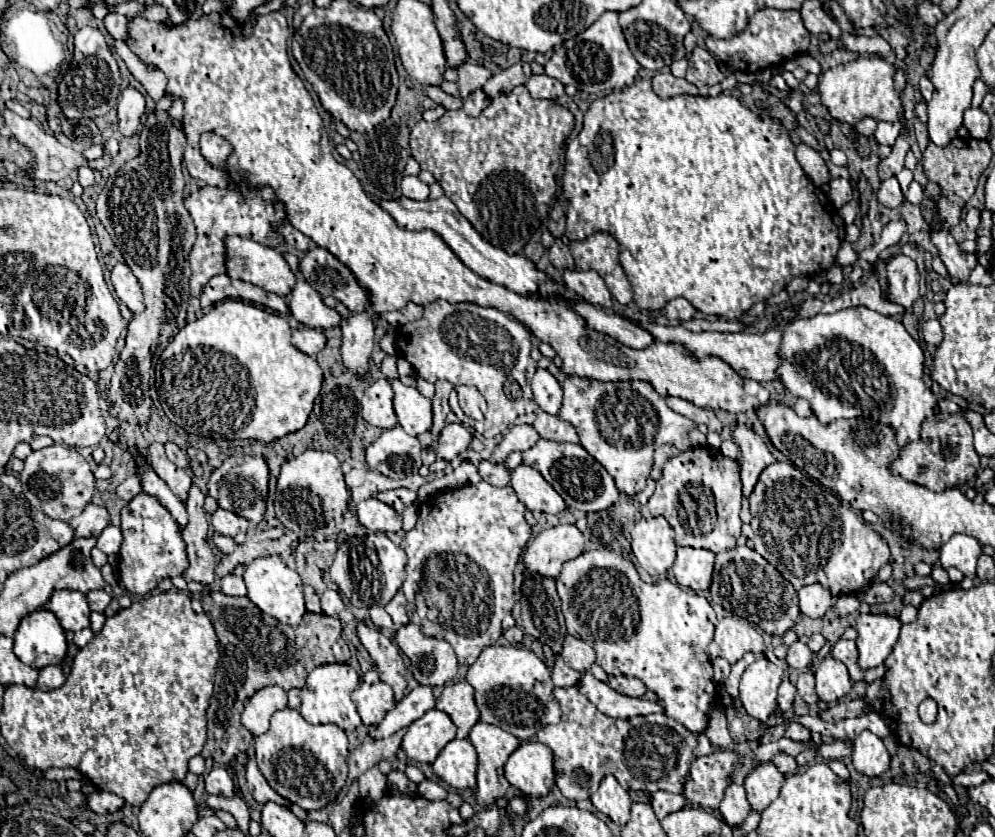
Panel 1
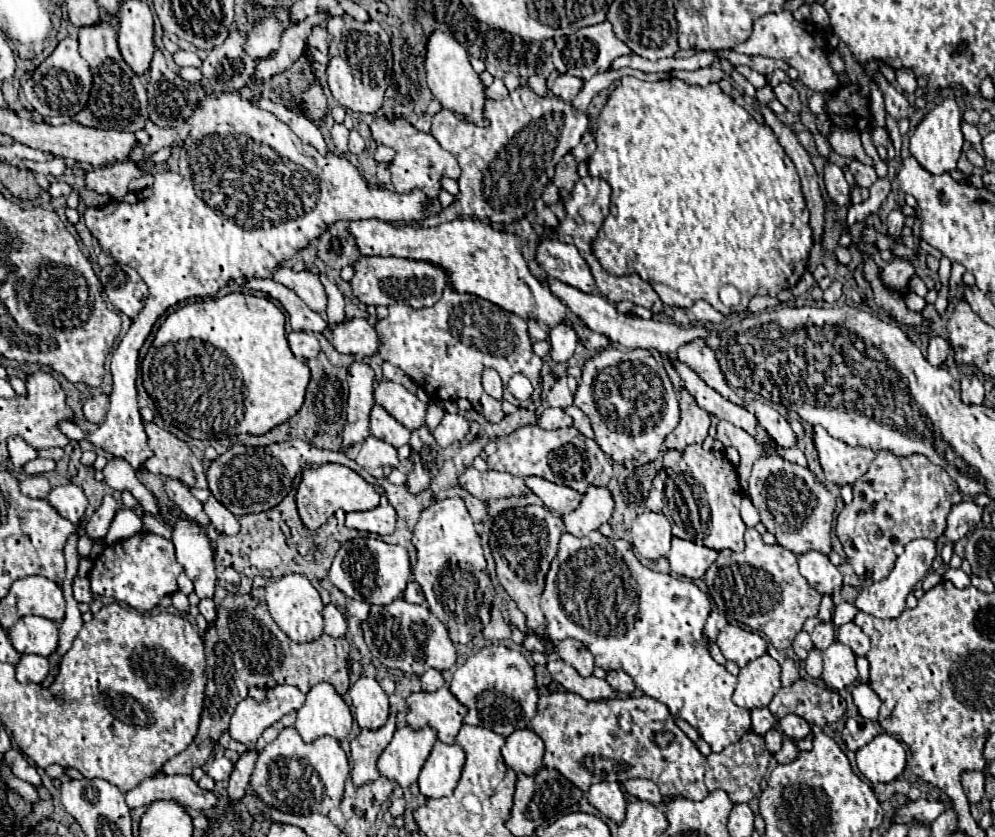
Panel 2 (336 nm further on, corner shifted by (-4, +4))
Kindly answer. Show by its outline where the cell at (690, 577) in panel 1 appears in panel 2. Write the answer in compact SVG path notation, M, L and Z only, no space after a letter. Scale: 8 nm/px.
M672 537L672 549L668 553L670 573L688 577L692 581L702 579L706 569L716 561L716 557L718 553L710 547Z

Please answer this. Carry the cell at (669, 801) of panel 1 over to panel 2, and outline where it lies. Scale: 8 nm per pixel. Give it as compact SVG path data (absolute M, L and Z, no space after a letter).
M632 779L632 781L626 781L624 787L626 787L626 791L630 795L634 795L634 797L638 797L642 801L648 801L648 803L652 803L656 807L662 803L662 795L660 795L660 791L658 791L658 787L656 787L654 781Z

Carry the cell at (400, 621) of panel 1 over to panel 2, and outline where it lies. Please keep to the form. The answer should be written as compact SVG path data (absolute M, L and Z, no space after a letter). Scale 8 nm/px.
M410 581L406 591L404 591L404 599L408 603L416 603L416 605L424 605L424 595L422 595L422 589L418 587L416 581Z

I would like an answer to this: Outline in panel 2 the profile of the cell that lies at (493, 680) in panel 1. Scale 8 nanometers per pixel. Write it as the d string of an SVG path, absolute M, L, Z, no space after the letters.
M492 643L468 657L466 663L456 669L450 681L450 691L468 707L464 723L492 729L502 737L508 737L518 729L526 729L538 711L540 699L534 667L520 651L512 651L502 643Z

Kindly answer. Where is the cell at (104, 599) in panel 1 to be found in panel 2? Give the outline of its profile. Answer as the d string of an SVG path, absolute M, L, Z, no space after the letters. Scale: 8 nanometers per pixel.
M78 577L78 579L74 581L74 599L76 599L78 603L92 603L92 601L94 601L94 595L92 595L88 577Z

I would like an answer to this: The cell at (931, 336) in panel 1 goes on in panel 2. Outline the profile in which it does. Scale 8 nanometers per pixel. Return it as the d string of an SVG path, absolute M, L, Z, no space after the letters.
M932 335L932 337L928 339L928 355L926 355L926 359L928 359L930 365L936 365L936 367L938 367L938 365L942 365L942 363L946 361L948 351L950 351L948 341L942 339L942 337Z

